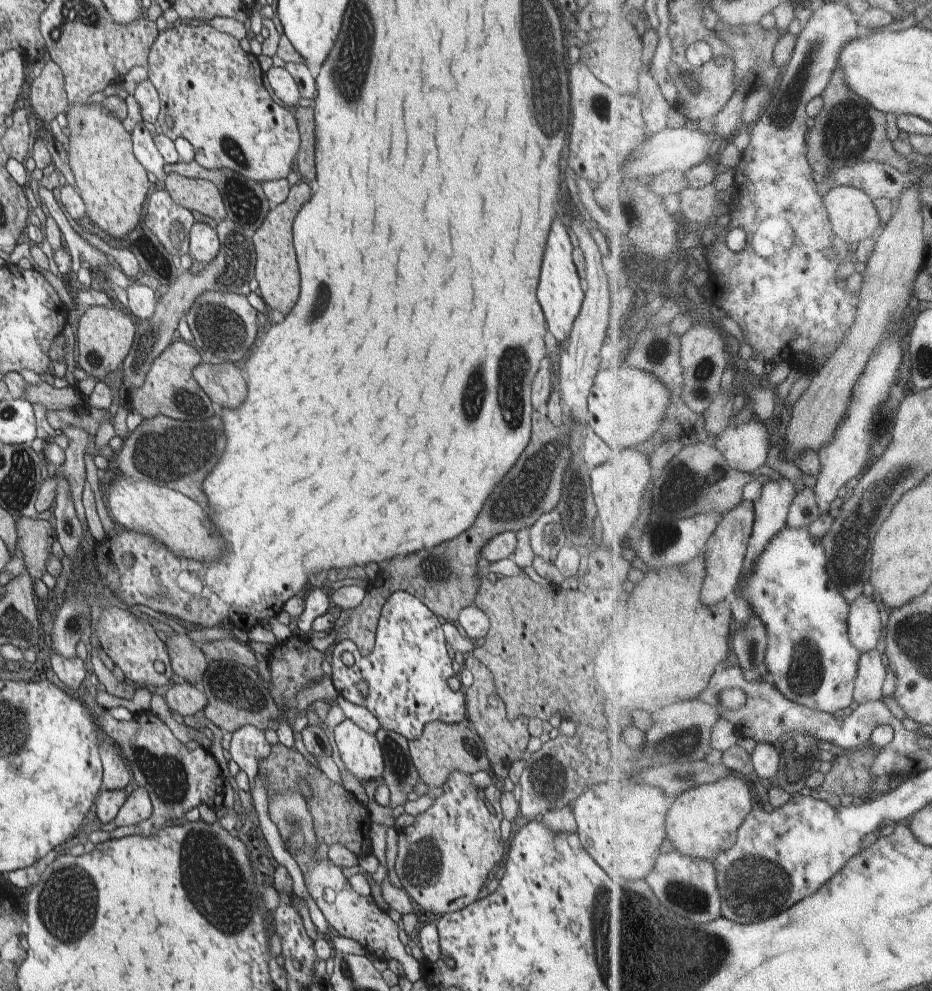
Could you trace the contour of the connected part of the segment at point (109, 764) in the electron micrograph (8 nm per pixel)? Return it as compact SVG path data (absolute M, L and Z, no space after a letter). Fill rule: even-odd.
M110 742L110 744L100 744L101 764L103 767L103 778L101 779L103 788L108 791L123 790L132 783L132 774L119 754L119 749Z

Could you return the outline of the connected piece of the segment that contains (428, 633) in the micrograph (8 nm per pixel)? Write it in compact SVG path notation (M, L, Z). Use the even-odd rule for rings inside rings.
M394 590L382 608L372 653L363 655L350 640L332 646L331 679L336 691L351 703L361 703L356 683L365 680L369 685L369 694L364 700L364 706L378 719L381 729L396 732L409 742L420 738L424 726L430 722L466 722L465 696L460 690L453 692L448 686L448 678L454 676L453 661L448 656L442 626L440 620L416 596L407 591ZM344 652L350 653L354 658L355 662L351 666L341 660Z

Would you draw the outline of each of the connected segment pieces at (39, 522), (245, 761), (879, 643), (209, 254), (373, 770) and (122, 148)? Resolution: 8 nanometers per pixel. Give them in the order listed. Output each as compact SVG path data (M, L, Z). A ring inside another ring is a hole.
M46 516L36 519L20 517L17 524L17 547L24 555L26 570L33 580L46 573L46 558L51 553L51 545L56 539Z
M244 726L232 734L232 742L227 756L247 774L250 792L255 785L258 762L270 754L270 748L271 745L266 741L265 732L254 726Z
M864 594L852 606L850 635L856 647L863 653L884 648L884 618L876 600Z
M195 222L188 236L188 245L191 257L208 265L217 258L221 243L216 230L208 224Z
M348 719L331 731L344 765L361 784L381 779L384 758L382 748L374 735L364 732Z
M100 104L74 105L66 112L70 130L69 166L76 179L76 190L80 194L88 218L104 232L115 239L125 239L135 229L142 214L142 206L147 203L153 186L147 178L147 171L134 157L131 134L126 132L122 121L115 115L106 113Z

